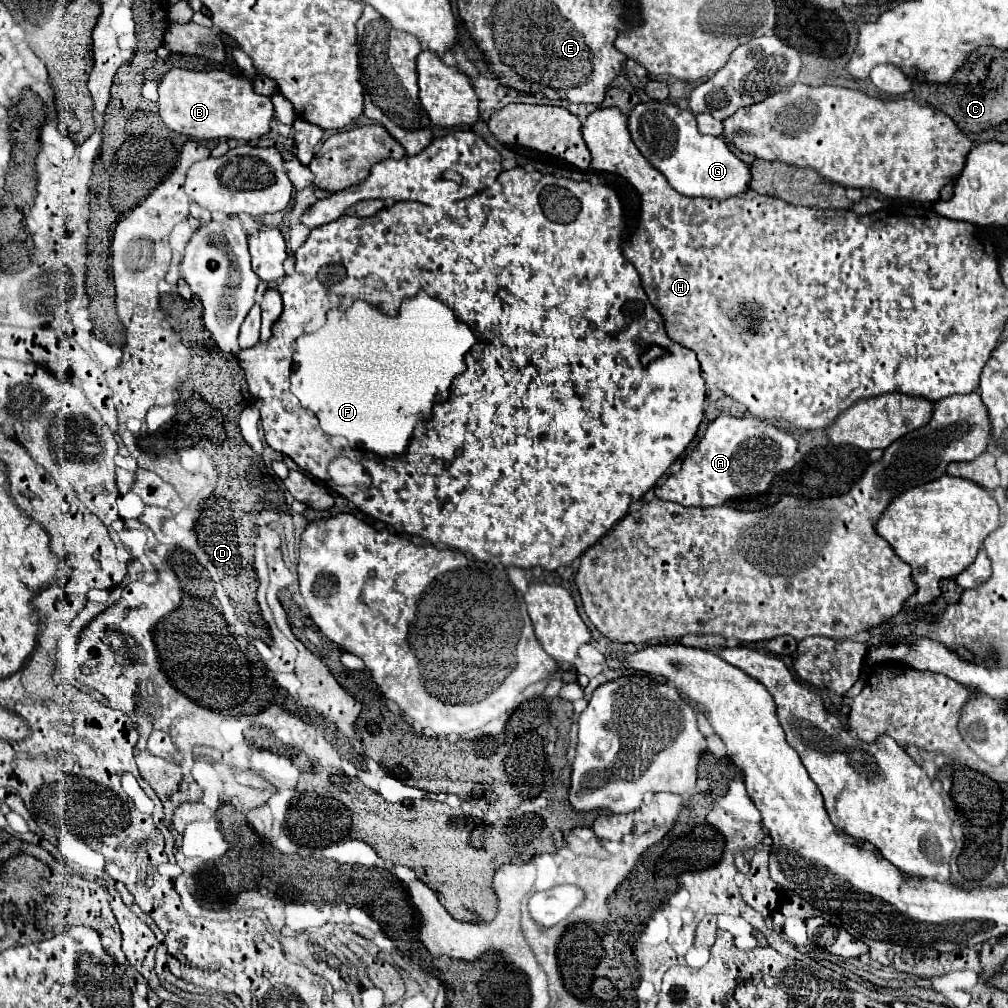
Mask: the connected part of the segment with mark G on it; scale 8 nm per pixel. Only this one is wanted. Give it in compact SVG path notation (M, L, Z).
M639 102L629 114L629 134L639 152L667 178L667 182L685 196L731 198L749 188L751 172L719 136L705 136L697 130L695 114L669 102Z

